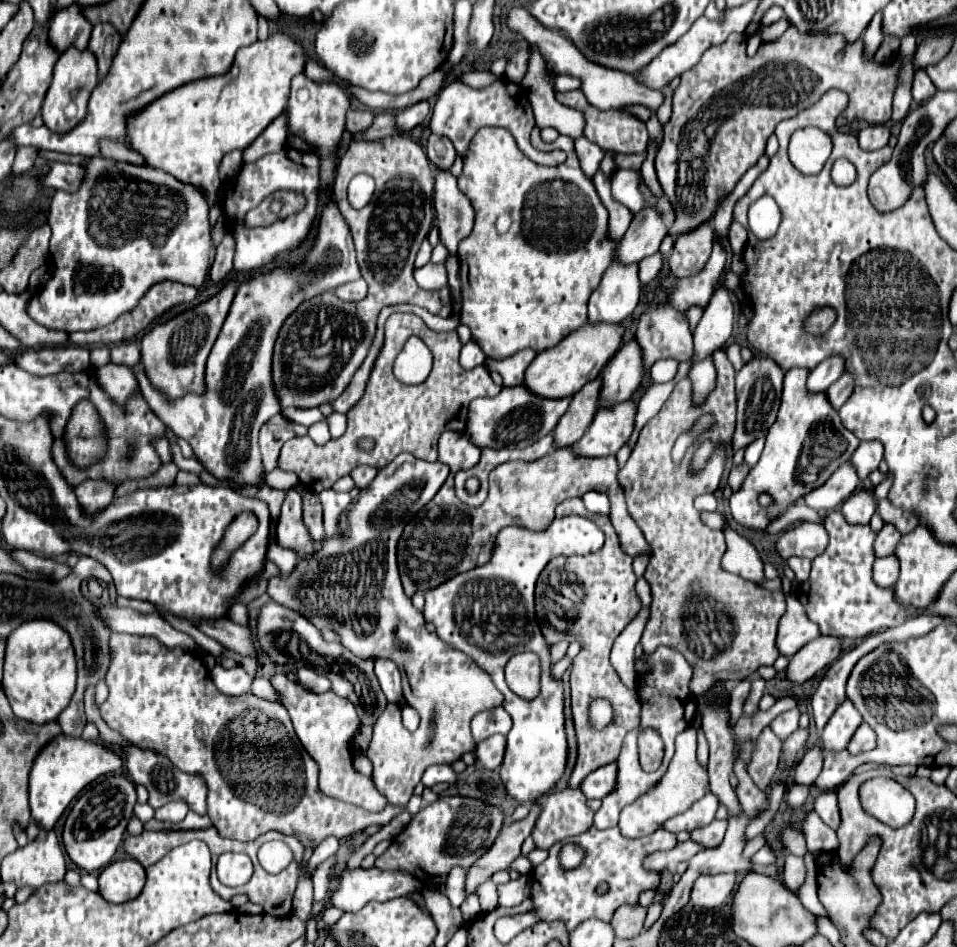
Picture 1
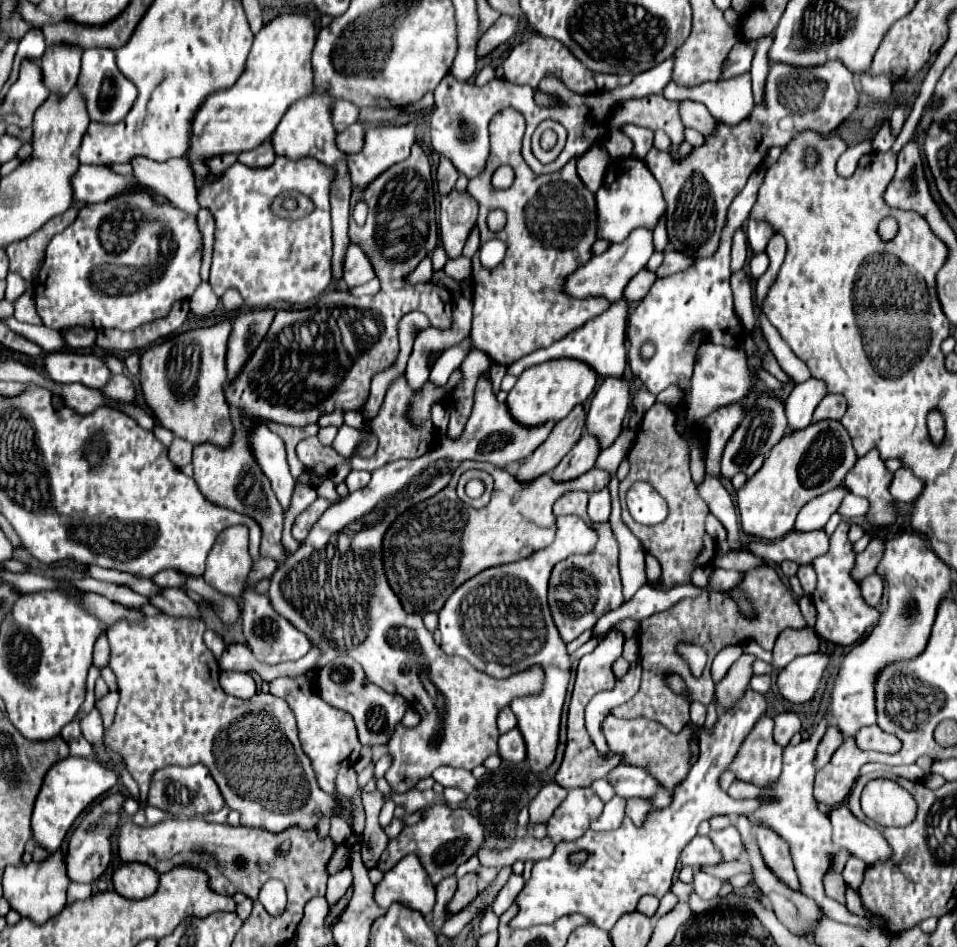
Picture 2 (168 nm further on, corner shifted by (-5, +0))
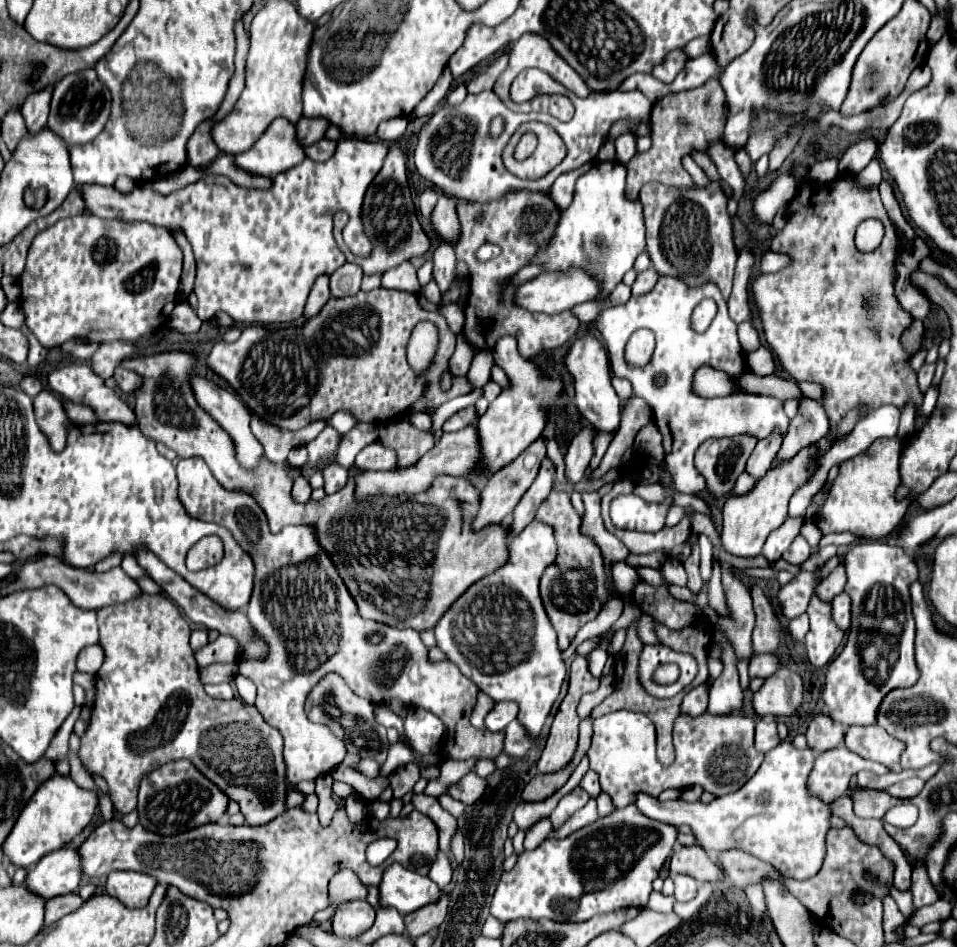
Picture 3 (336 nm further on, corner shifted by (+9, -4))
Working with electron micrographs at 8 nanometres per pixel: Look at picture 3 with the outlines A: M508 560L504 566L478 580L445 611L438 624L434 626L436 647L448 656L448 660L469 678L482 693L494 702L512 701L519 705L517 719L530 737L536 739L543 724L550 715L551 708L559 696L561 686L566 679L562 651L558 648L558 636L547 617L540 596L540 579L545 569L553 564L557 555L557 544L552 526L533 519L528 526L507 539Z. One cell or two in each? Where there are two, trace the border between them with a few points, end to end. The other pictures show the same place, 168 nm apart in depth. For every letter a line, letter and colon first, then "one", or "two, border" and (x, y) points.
A: one

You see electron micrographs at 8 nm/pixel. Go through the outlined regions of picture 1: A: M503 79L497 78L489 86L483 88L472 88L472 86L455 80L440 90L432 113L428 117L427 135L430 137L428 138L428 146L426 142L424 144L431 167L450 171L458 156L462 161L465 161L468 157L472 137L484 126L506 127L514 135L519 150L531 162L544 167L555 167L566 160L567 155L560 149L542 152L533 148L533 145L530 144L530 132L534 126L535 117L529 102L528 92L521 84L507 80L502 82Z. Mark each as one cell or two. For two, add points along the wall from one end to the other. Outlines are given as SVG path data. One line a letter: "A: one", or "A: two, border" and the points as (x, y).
A: two, border (428, 132), (443, 136), (453, 146), (458, 155)

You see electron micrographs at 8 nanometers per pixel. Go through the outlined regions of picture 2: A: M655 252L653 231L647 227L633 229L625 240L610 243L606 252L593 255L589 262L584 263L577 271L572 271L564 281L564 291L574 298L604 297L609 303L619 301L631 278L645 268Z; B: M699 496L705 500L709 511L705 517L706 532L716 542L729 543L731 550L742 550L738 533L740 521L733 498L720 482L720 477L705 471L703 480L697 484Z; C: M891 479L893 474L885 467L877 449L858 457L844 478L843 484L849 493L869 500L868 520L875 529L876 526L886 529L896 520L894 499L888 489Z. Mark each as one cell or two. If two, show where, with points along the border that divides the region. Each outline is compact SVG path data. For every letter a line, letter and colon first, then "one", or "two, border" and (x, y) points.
A: one
B: two, border (709, 510), (726, 531), (726, 540)
C: one

